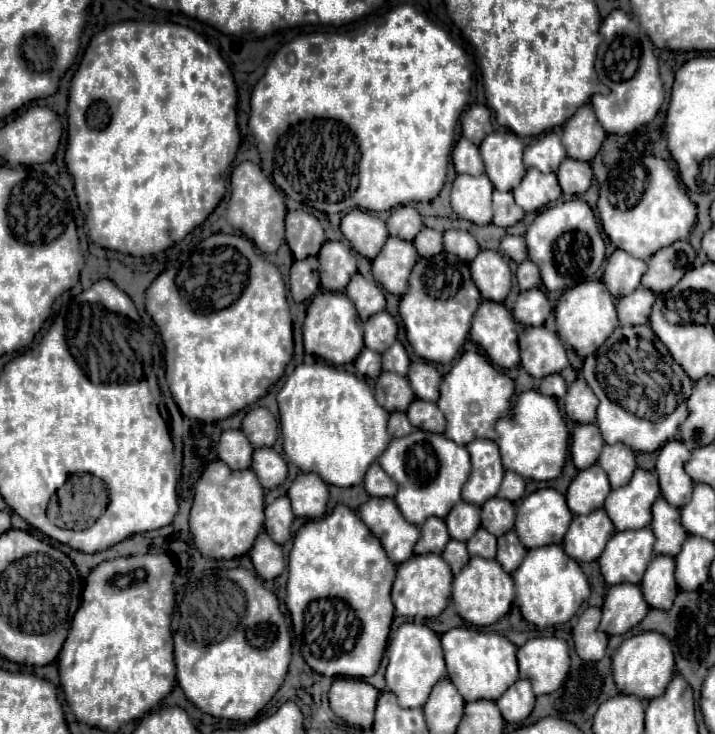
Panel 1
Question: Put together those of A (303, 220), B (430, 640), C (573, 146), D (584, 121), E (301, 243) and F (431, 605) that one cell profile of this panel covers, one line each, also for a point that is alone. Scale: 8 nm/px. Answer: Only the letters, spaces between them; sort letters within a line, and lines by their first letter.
A E
B
C D
F

